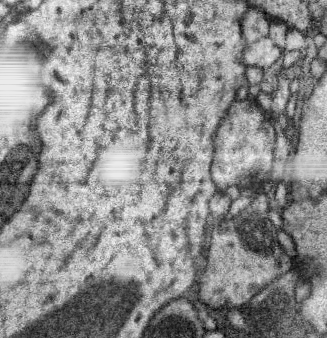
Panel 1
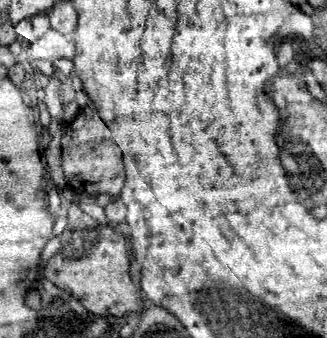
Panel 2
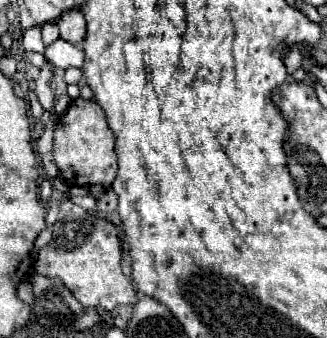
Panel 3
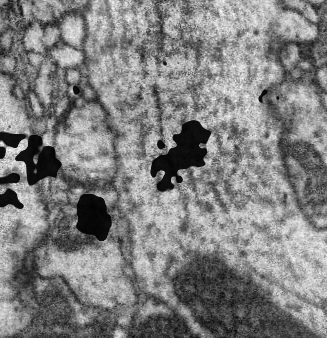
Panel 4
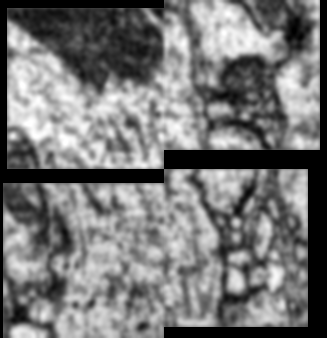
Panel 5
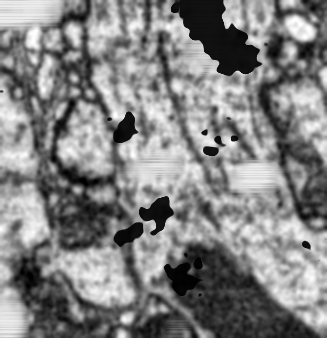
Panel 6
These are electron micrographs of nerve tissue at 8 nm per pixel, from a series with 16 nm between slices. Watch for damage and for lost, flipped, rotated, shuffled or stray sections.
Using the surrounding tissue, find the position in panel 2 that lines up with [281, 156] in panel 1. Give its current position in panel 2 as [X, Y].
[54, 164]

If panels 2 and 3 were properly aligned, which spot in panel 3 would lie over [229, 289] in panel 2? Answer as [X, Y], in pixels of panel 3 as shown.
[220, 281]

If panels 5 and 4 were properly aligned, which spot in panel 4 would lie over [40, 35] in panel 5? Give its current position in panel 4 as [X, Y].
[293, 323]

